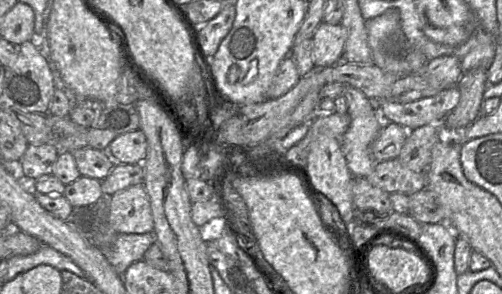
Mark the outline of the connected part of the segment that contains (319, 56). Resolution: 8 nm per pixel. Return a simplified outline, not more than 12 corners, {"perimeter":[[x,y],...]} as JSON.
{"perimeter":[[322,22],[315,30],[315,67],[343,59],[347,32]]}

